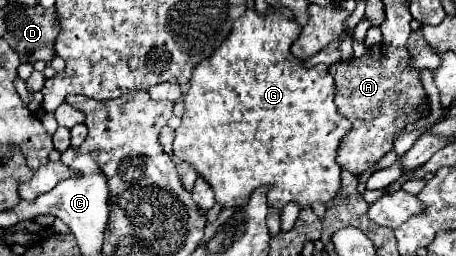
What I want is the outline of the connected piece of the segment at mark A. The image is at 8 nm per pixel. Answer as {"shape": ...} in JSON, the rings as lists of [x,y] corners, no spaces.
{"shape":[[[380,43],[370,47],[362,57],[330,65],[328,71],[334,77],[334,103],[352,121],[352,131],[342,139],[336,161],[352,175],[364,173],[392,151],[396,133],[406,125],[430,115],[428,95],[412,67],[412,55],[406,47],[400,49]]]}

